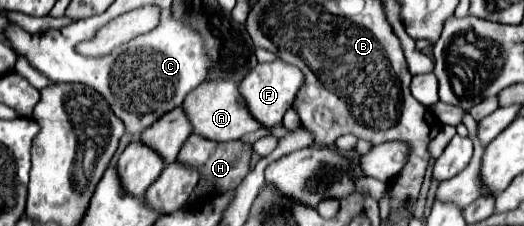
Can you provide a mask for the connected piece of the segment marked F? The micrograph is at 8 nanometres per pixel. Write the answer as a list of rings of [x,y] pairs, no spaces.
[[[276,59],[274,63],[258,63],[256,69],[252,69],[240,83],[240,95],[246,101],[246,107],[250,109],[250,115],[260,121],[264,127],[274,127],[282,123],[282,117],[286,109],[294,103],[298,89],[302,87],[302,73],[294,65],[286,65],[284,61]]]

